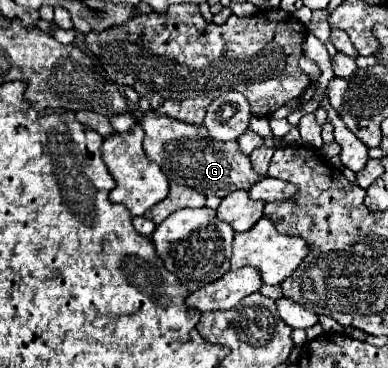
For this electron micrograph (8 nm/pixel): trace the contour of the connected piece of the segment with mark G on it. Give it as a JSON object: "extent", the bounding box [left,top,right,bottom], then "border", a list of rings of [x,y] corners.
{"extent":[140,109,262,197],"border":[[[150,109],[142,117],[140,125],[144,131],[144,151],[148,159],[158,163],[172,183],[192,187],[202,195],[226,197],[232,191],[248,189],[262,179],[262,175],[254,171],[250,157],[240,151],[238,141],[216,141],[204,131],[202,125],[192,125],[186,121],[170,119],[166,115],[156,115],[154,109]]]}

